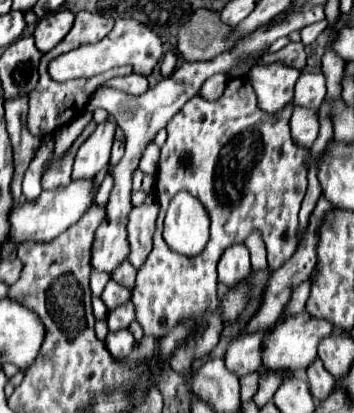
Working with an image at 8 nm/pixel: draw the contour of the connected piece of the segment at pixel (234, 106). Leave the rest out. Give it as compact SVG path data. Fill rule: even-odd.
M234 77L226 83L224 95L208 103L204 99L192 97L166 125L168 139L160 149L160 163L158 163L158 173L156 173L156 197L160 203L160 213L156 221L156 233L154 233L154 249L150 251L146 263L138 269L136 275L136 287L132 291L132 303L136 307L136 321L142 325L144 333L168 333L180 319L192 317L204 321L204 327L200 327L198 335L194 335L188 343L184 343L178 351L176 357L172 357L170 367L174 371L188 371L190 363L204 353L208 353L220 337L220 327L222 319L218 313L218 293L216 293L216 263L220 255L224 253L226 247L234 243L244 243L244 239L252 231L260 231L262 239L268 249L268 265L272 271L280 269L284 261L292 257L298 245L298 211L300 203L306 193L308 185L308 159L310 159L310 149L296 145L296 141L290 135L290 121L292 107L286 105L282 111L276 113L266 113L258 107L256 103L256 93L252 89L252 83L242 77ZM178 191L188 191L196 199L202 201L208 217L210 217L210 241L206 243L204 251L196 257L186 257L170 251L162 237L162 221L168 209L170 199Z

